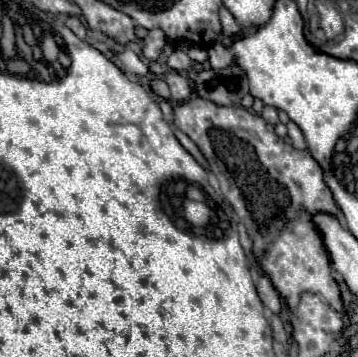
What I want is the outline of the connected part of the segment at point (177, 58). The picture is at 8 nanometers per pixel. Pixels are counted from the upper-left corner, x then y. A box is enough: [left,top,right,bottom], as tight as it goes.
[168,50,192,72]

